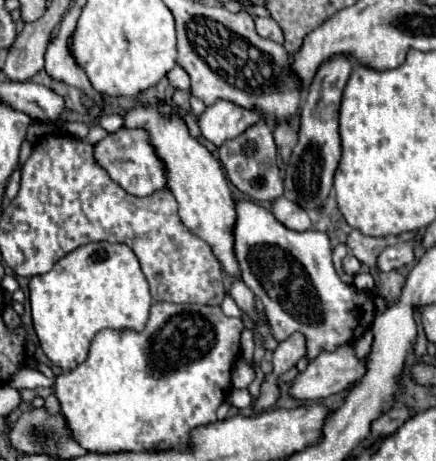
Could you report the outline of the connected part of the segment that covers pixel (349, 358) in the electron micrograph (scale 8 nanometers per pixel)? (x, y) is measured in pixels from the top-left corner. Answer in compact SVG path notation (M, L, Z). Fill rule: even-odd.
M340 345L336 351L322 351L316 359L310 361L306 371L302 371L290 387L290 395L302 401L318 401L348 389L350 385L358 383L366 373L366 361L358 359L354 353L354 345Z

